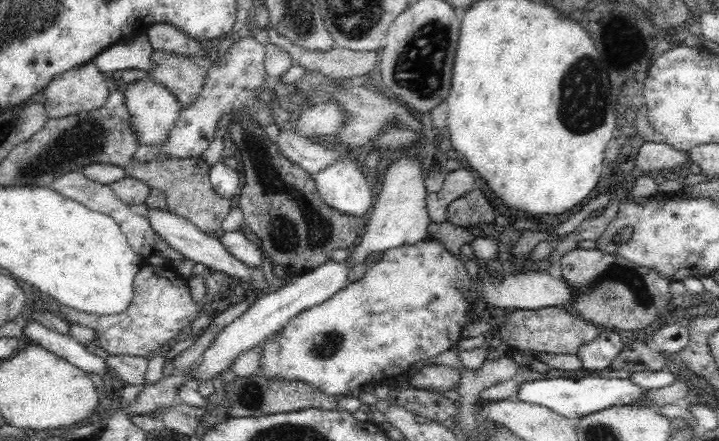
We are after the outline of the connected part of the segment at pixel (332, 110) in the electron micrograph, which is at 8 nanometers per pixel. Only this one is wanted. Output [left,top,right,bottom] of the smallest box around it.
[290,101,342,139]

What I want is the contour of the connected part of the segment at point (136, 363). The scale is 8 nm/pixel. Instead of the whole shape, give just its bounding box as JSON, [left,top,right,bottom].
[85,342,148,386]

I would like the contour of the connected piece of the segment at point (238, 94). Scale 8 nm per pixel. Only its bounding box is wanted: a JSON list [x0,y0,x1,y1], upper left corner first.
[134,36,266,162]

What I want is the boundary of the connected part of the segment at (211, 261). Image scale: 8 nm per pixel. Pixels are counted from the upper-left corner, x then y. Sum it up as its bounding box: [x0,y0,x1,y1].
[138,207,258,280]

